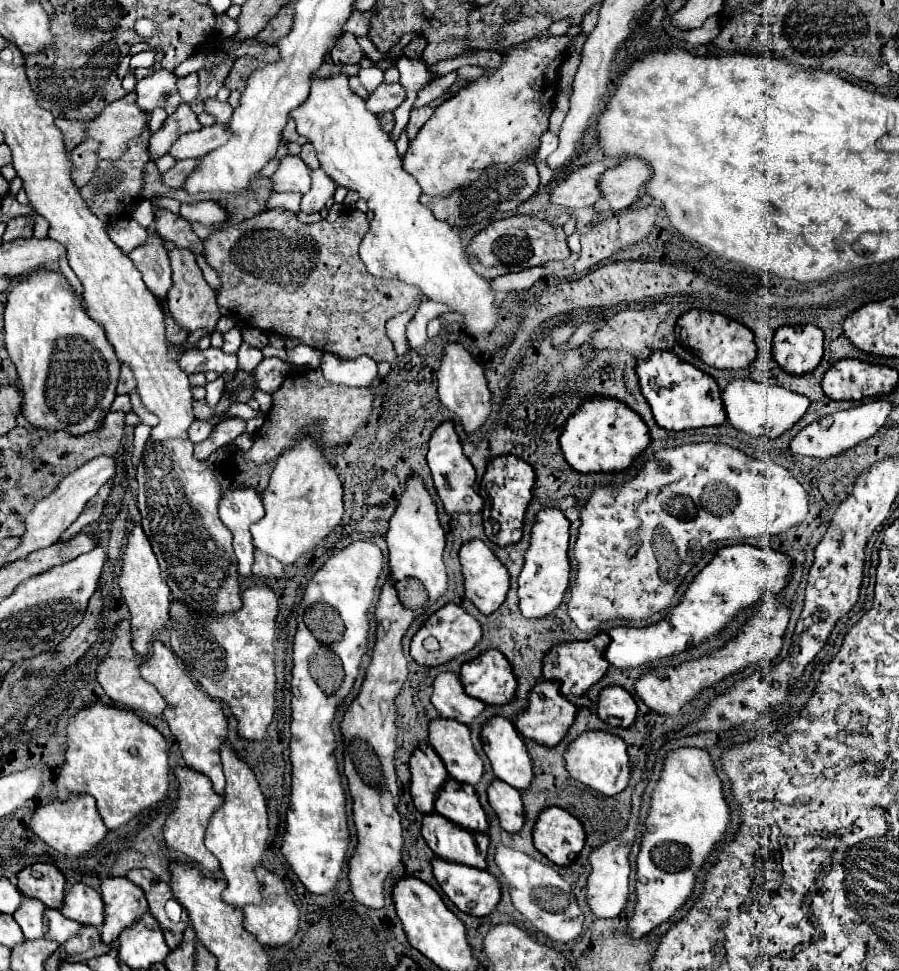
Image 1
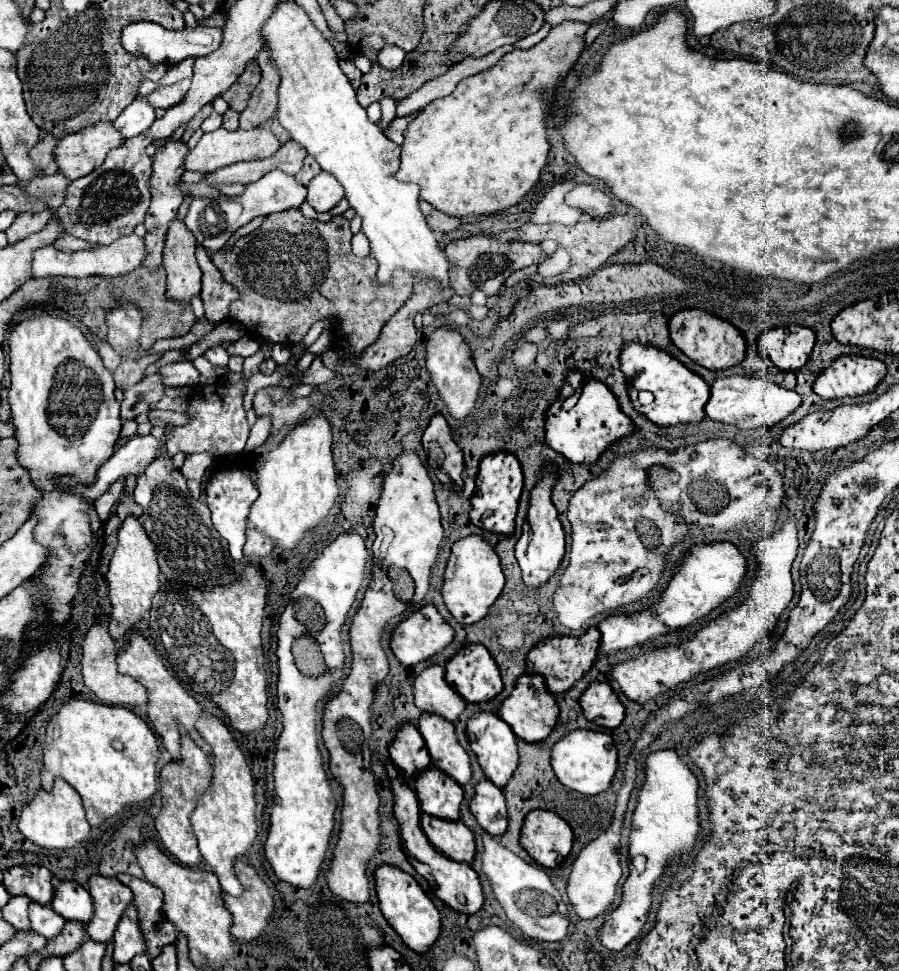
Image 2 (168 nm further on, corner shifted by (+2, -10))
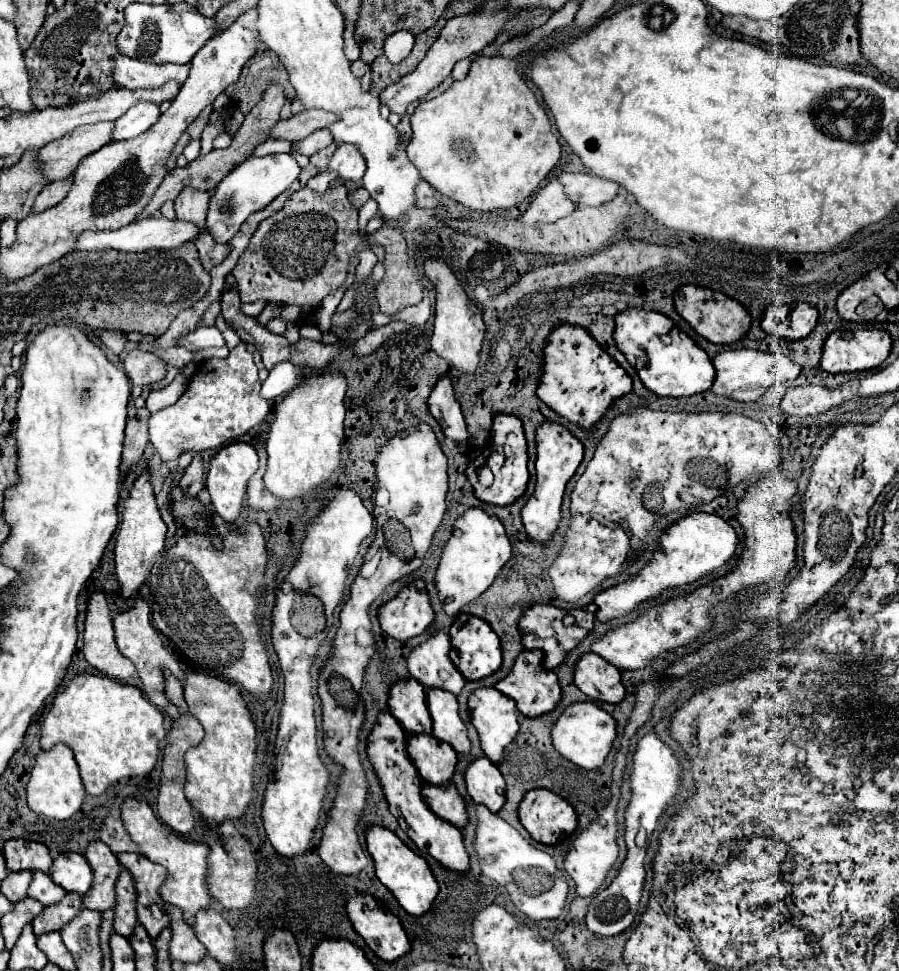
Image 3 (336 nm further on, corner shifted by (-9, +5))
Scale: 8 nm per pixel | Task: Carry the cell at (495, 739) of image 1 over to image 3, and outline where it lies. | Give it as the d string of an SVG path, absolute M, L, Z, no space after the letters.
M483 687L469 697L469 711L471 723L481 739L481 749L493 763L501 763L505 747L513 743L519 733L515 701L495 687Z

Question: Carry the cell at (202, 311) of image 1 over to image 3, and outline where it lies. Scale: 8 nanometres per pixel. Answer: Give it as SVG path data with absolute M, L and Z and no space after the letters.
M183 189L179 193L179 197L175 199L175 213L177 219L181 221L189 221L193 225L199 227L199 231L203 233L205 227L205 211L207 211L207 203L209 203L209 193L201 193L197 189Z

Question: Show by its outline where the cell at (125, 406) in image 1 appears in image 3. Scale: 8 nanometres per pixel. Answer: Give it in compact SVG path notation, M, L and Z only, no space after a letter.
M137 349L127 355L123 365L125 365L125 373L132 386L144 386L163 381L165 379L163 367L165 367L165 375L169 369L169 365L155 353L145 353L145 351L137 351Z

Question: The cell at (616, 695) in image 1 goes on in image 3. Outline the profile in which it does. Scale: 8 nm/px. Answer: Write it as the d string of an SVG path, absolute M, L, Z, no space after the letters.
M587 653L577 661L575 683L593 701L619 703L625 697L621 671L595 653Z

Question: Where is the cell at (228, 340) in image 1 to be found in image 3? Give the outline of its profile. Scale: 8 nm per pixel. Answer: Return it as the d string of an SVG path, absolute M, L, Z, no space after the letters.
M199 327L193 333L179 339L177 345L183 345L187 349L199 349L199 347L223 347L225 339L217 327Z

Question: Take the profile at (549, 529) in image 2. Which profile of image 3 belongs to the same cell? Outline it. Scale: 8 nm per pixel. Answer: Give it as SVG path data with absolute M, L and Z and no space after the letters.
M543 423L537 429L537 463L535 463L537 485L535 485L535 493L523 507L523 525L527 535L535 543L549 545L553 533L557 531L561 523L561 501L563 501L565 485L573 477L581 461L583 461L583 445L567 429L555 423Z

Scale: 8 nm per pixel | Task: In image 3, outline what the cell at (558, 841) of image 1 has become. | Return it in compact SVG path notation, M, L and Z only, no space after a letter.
M533 789L523 797L519 821L535 841L545 845L555 845L577 829L575 809L549 789Z

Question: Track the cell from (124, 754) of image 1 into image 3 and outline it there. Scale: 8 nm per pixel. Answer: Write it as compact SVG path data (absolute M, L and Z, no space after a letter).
M83 673L55 697L51 711L43 721L41 747L49 751L59 743L69 745L75 753L87 793L99 797L119 779L147 777L155 769L159 741L165 737L163 721L163 713L145 699L137 687Z

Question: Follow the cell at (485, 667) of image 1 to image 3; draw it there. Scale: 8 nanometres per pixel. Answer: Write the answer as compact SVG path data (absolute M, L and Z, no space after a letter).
M461 613L451 625L449 635L451 635L451 661L455 663L455 667L463 673L467 681L477 681L477 679L489 677L495 671L499 671L501 661L503 661L501 643L487 621L475 615L469 615L469 613Z

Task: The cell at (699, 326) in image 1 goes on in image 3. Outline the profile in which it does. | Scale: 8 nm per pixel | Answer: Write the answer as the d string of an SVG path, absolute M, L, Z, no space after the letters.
M685 285L675 291L675 309L701 337L705 337L715 345L733 345L741 341L751 327L751 315L739 301L719 291L711 291L695 285Z

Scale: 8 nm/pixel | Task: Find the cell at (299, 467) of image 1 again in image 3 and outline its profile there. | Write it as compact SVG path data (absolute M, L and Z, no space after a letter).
M325 373L311 377L295 387L279 405L275 421L267 439L267 473L263 477L265 489L281 501L301 499L313 487L329 481L341 463L341 443L345 439L345 387L347 381L339 373Z

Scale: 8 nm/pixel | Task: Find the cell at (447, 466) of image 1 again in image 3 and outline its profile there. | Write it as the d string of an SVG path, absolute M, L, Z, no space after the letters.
M441 377L435 385L435 389L429 395L429 411L441 425L447 439L451 439L457 445L465 445L469 441L467 425L461 413L459 403L455 401L453 385L449 377Z

